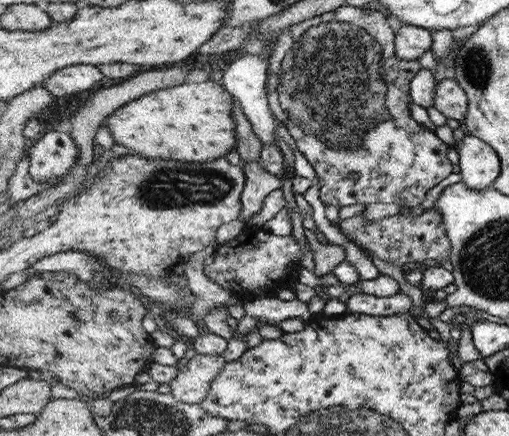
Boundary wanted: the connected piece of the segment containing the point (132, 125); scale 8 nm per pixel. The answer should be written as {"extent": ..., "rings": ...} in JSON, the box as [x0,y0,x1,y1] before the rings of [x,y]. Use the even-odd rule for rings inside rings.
{"extent":[108,78,238,163],"rings":[[[195,78],[191,79],[191,83],[165,89],[161,93],[153,93],[135,103],[129,103],[127,109],[119,109],[108,123],[110,133],[113,133],[117,143],[127,145],[143,157],[205,163],[227,155],[238,143],[235,139],[235,123],[231,117],[233,105],[232,94],[221,81]]]}

